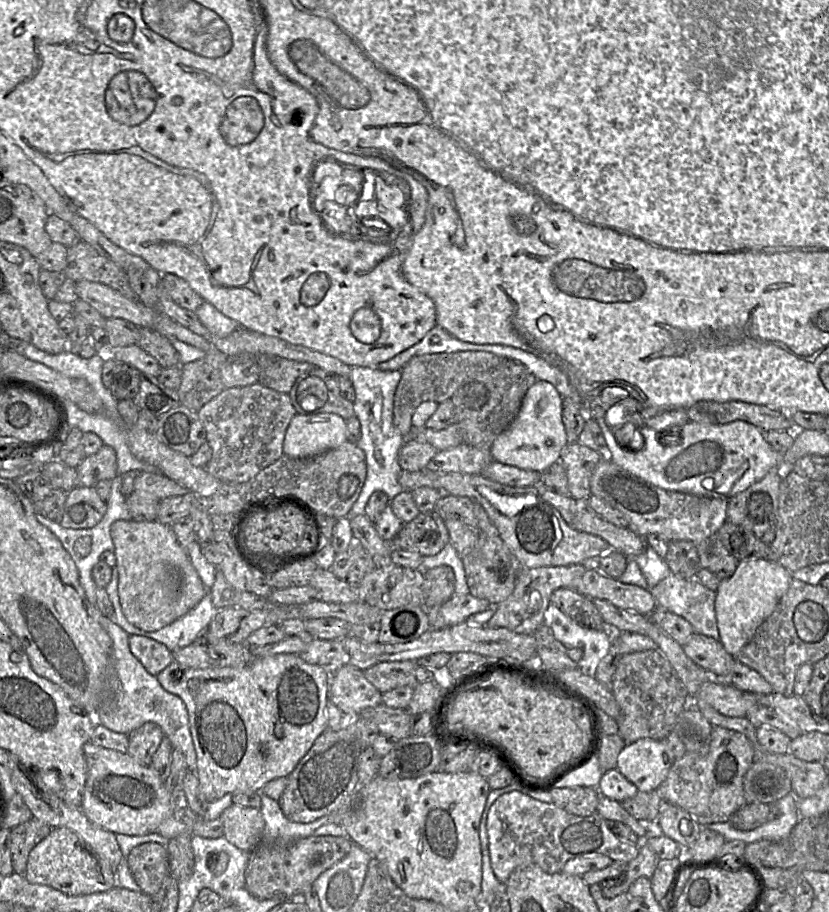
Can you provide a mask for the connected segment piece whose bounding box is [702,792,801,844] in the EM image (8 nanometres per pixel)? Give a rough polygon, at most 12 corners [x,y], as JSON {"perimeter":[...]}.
{"perimeter":[[791,792],[772,803],[776,818],[750,831],[727,822],[702,824],[726,841],[780,841],[801,819]]}

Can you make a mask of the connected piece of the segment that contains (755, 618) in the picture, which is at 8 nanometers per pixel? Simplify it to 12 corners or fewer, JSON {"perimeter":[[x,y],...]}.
{"perimeter":[[739,562],[715,598],[720,643],[733,657],[788,590],[792,573]]}

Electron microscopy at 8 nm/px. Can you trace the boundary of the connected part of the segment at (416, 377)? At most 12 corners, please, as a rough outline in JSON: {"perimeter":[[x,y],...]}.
{"perimeter":[[485,351],[412,357],[401,369],[393,424],[410,438],[423,402],[441,403],[504,360]]}

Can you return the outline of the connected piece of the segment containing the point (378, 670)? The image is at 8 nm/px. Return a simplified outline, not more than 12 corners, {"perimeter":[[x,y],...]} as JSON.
{"perimeter":[[413,661],[379,662],[363,673],[380,693],[419,684]]}

